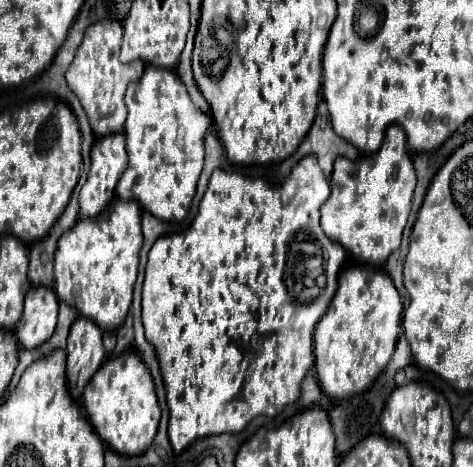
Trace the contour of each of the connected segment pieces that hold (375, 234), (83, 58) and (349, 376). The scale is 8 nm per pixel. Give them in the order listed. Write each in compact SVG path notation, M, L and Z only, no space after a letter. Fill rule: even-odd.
M390 125L380 151L372 155L362 155L356 161L338 157L334 161L330 187L332 195L320 209L320 225L326 237L344 245L344 249L362 263L372 267L384 265L390 253L400 247L416 187L416 173L406 149L404 129L400 129L400 125Z
M98 21L86 29L84 41L66 71L66 81L68 87L76 93L80 99L92 131L96 137L106 137L112 133L122 133L124 131L124 121L128 117L128 109L124 105L124 93L130 81L138 81L144 73L144 63L128 63L122 65L118 59L120 53L120 41L122 41L122 23L120 21Z
M348 267L342 271L338 291L314 331L316 377L326 395L348 399L370 389L388 365L402 323L402 299L392 279L372 267Z

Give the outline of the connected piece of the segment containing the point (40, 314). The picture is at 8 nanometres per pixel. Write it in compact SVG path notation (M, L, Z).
M32 287L26 293L24 315L16 327L18 343L26 349L40 347L56 329L58 297L48 287Z

